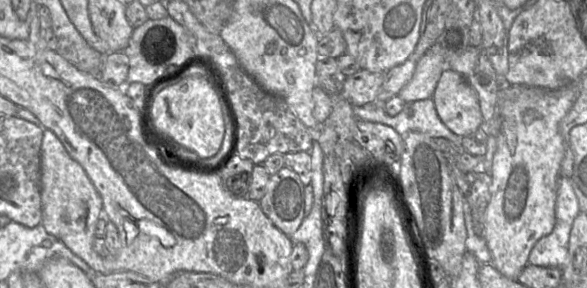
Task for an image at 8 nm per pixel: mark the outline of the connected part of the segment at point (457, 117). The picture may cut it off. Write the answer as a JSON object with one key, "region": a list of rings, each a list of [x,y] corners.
{"region":[[[443,70],[432,99],[437,115],[453,134],[464,137],[480,129],[483,117],[478,96],[458,72]]]}

